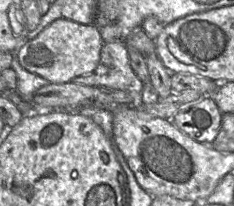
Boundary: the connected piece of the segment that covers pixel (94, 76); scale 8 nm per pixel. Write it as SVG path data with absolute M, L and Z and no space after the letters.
M122 40L104 43L97 68L88 75L74 78L71 83L127 91L135 102L142 103L143 82L132 69L127 46Z

